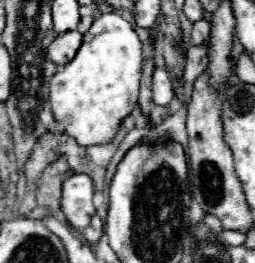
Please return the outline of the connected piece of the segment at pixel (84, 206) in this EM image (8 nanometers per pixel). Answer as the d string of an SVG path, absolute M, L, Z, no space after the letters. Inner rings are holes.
M73 174L63 182L61 208L73 230L83 230L89 226L95 214L93 206L93 182L87 174Z

